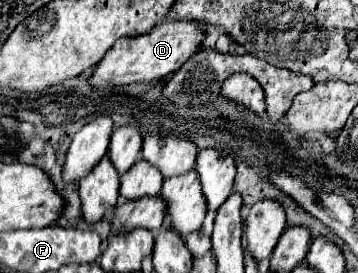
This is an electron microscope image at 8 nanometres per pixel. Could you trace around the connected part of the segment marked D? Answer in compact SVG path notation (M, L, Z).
M164 19L154 29L144 35L134 35L128 39L118 39L114 47L96 65L90 81L96 87L108 85L130 85L136 81L152 81L158 77L168 77L178 71L200 47L206 33L206 23L176 23L176 19Z

